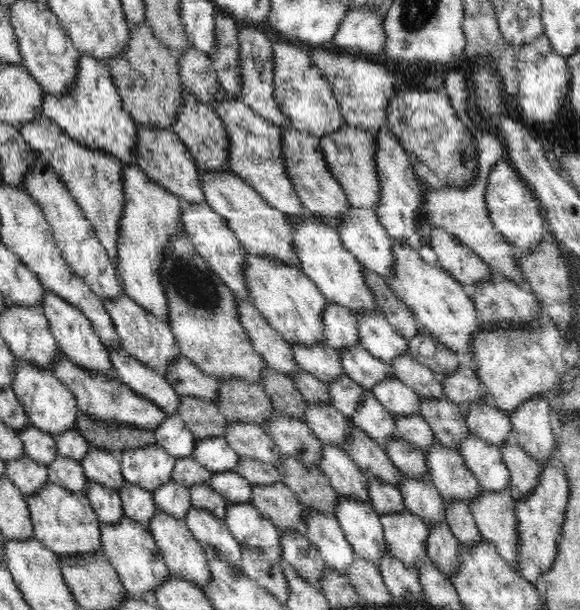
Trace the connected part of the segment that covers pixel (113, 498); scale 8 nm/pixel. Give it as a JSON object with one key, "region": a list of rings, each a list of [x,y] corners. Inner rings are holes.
{"region":[[[87,480],[87,494],[91,507],[97,513],[98,519],[107,524],[117,524],[125,515],[123,503],[119,494],[110,488],[101,486],[94,480]]]}

